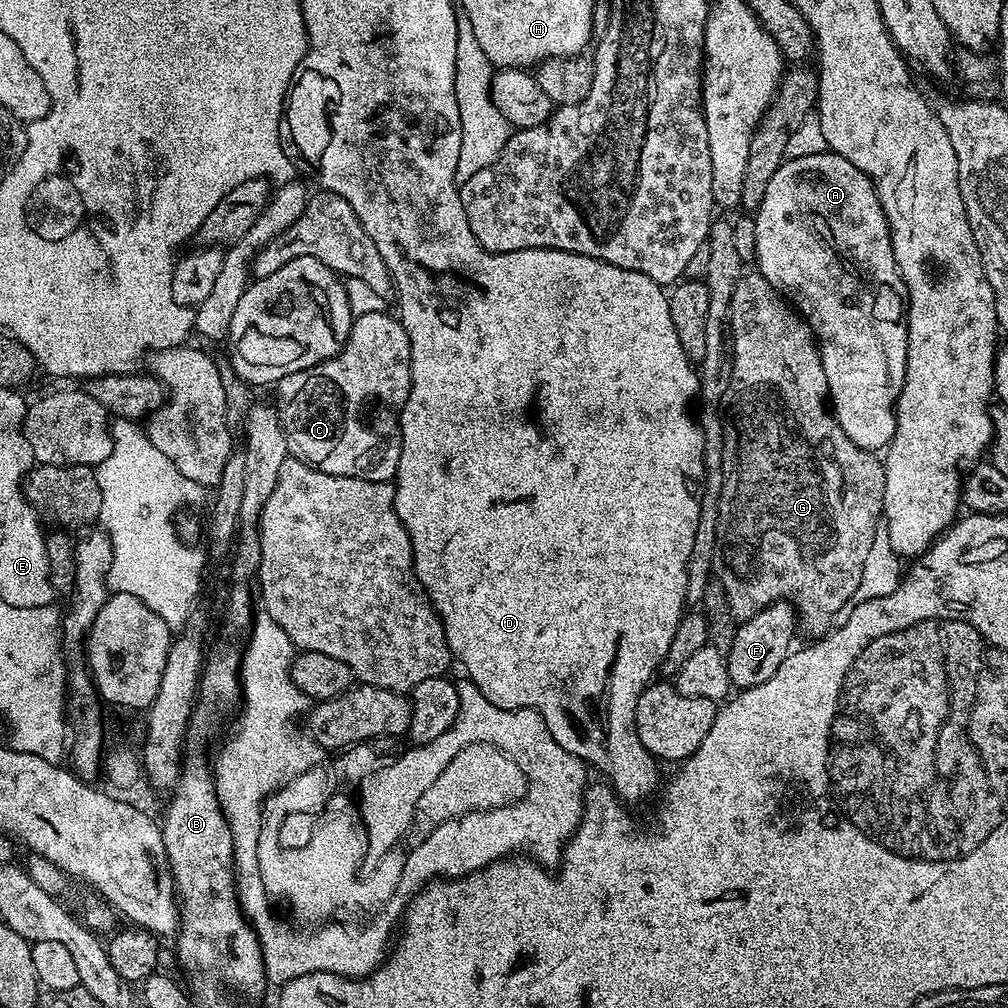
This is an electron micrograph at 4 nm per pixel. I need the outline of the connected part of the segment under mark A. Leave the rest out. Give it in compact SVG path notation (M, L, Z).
M824 151L818 154L806 154L804 157L785 159L780 168L774 170L774 178L770 178L770 186L766 186L766 194L762 198L760 207L756 209L753 220L755 222L756 256L754 262L757 271L777 288L783 288L784 286L785 295L794 303L797 312L811 326L812 332L816 336L816 342L820 346L822 370L826 370L830 411L836 417L838 426L842 426L846 438L850 438L850 442L854 442L854 446L865 448L866 451L874 453L887 449L896 429L894 415L896 399L900 397L900 391L906 378L906 350L908 349L907 292L905 283L902 282L900 272L894 262L889 224L886 222L885 212L882 210L876 187L872 185L872 179L862 170L858 170L858 166L846 162L846 158L842 158L836 152Z

